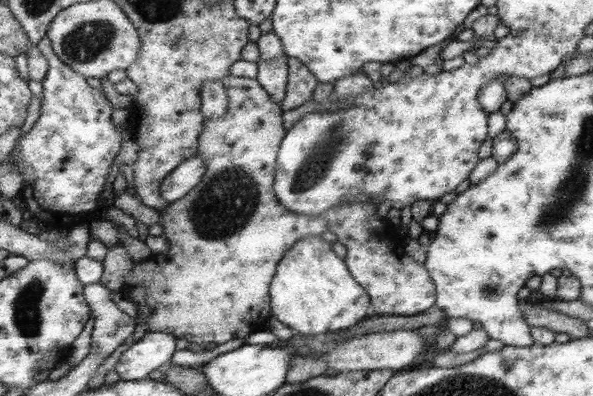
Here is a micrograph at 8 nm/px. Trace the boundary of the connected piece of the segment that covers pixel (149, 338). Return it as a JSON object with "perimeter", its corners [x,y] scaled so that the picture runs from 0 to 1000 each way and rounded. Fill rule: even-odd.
{"perimeter":[[[250,836],[206,891],[192,932],[206,949],[206,960],[248,957],[255,937],[288,919],[297,866],[300,854],[295,846]]]}

